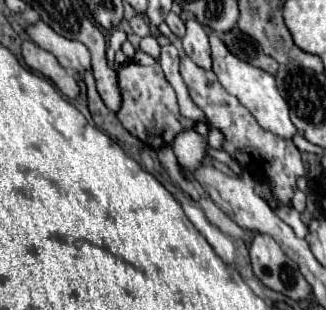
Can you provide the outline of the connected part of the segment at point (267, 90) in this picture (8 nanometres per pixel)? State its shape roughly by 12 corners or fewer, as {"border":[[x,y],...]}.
{"border":[[209,35],[213,73],[263,129],[297,129],[275,77]]}

